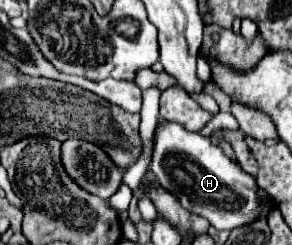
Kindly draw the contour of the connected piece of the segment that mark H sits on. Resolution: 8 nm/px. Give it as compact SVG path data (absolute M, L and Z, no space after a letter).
M160 121L156 127L150 171L164 189L180 199L182 207L202 215L216 229L240 227L254 221L260 213L256 199L256 179L230 161L210 137L190 133L178 123Z

